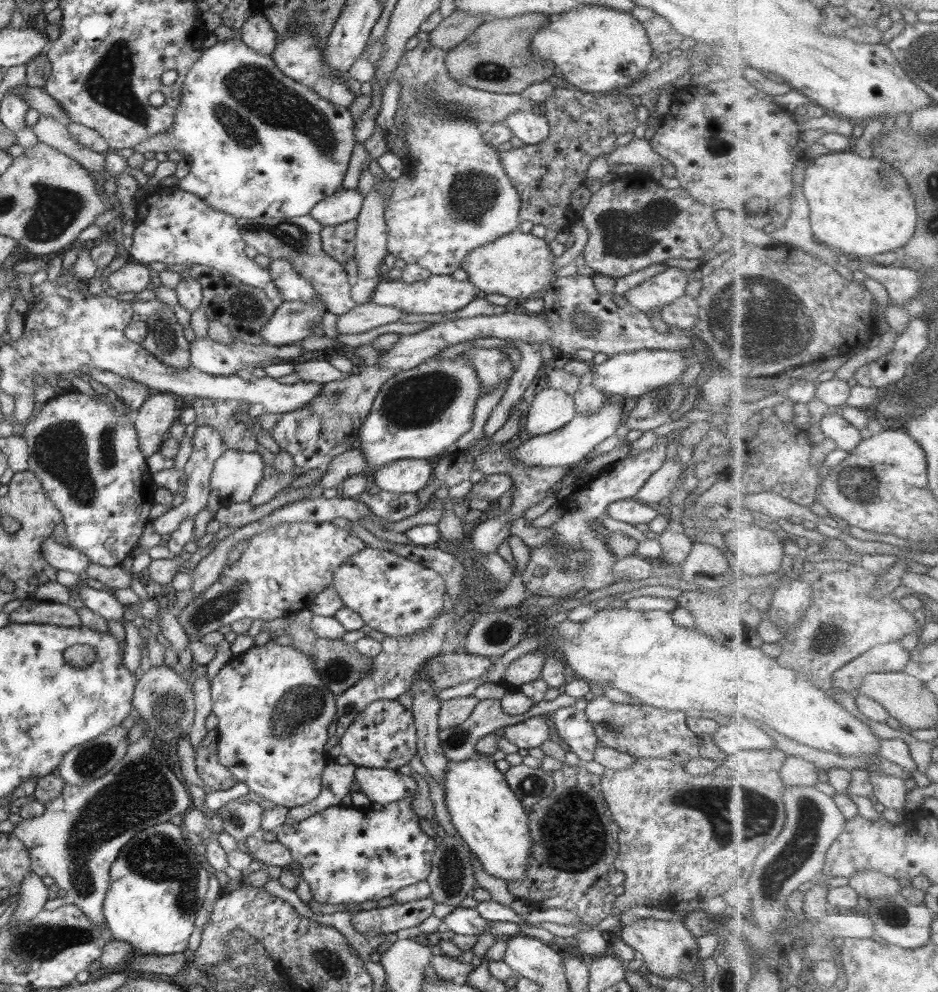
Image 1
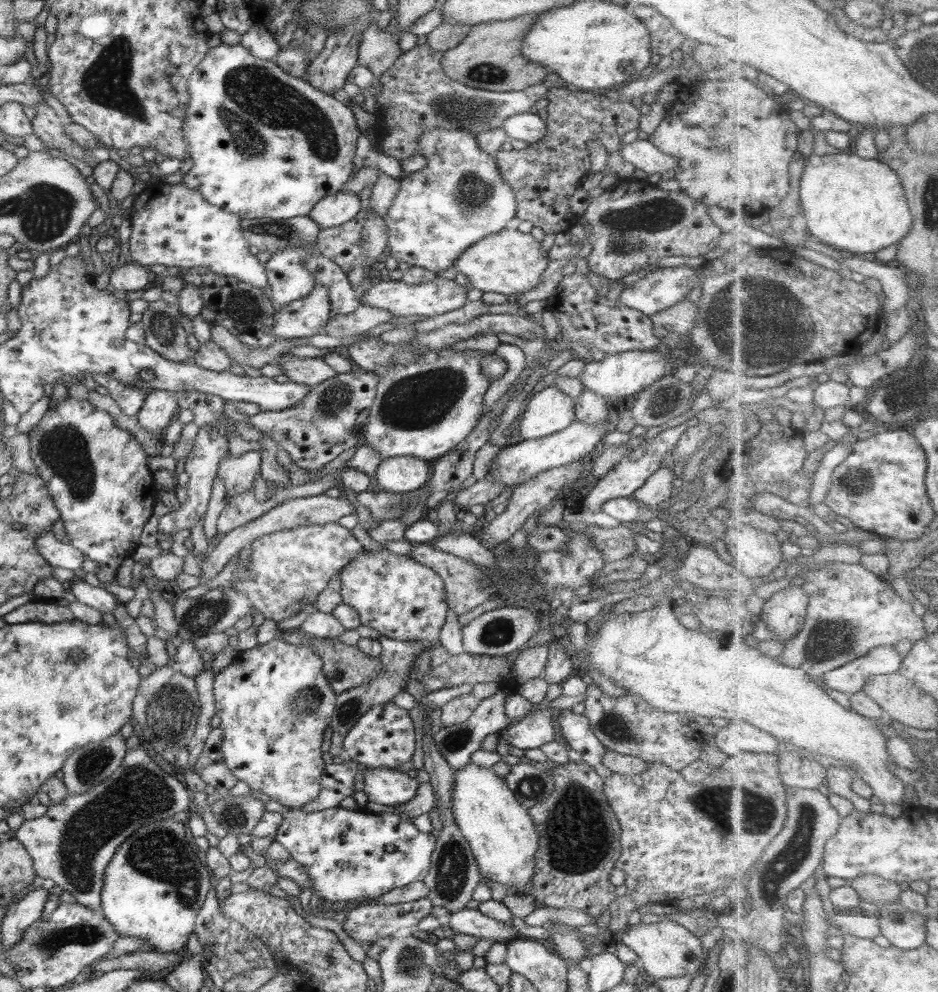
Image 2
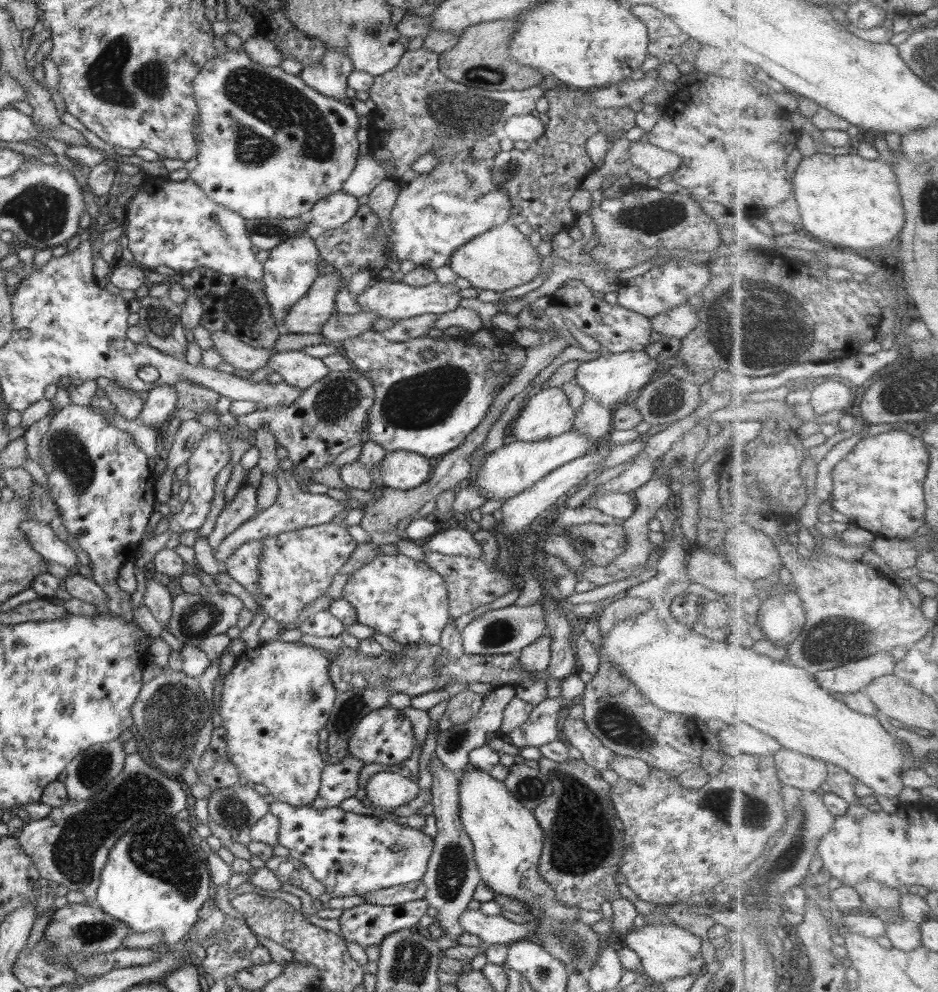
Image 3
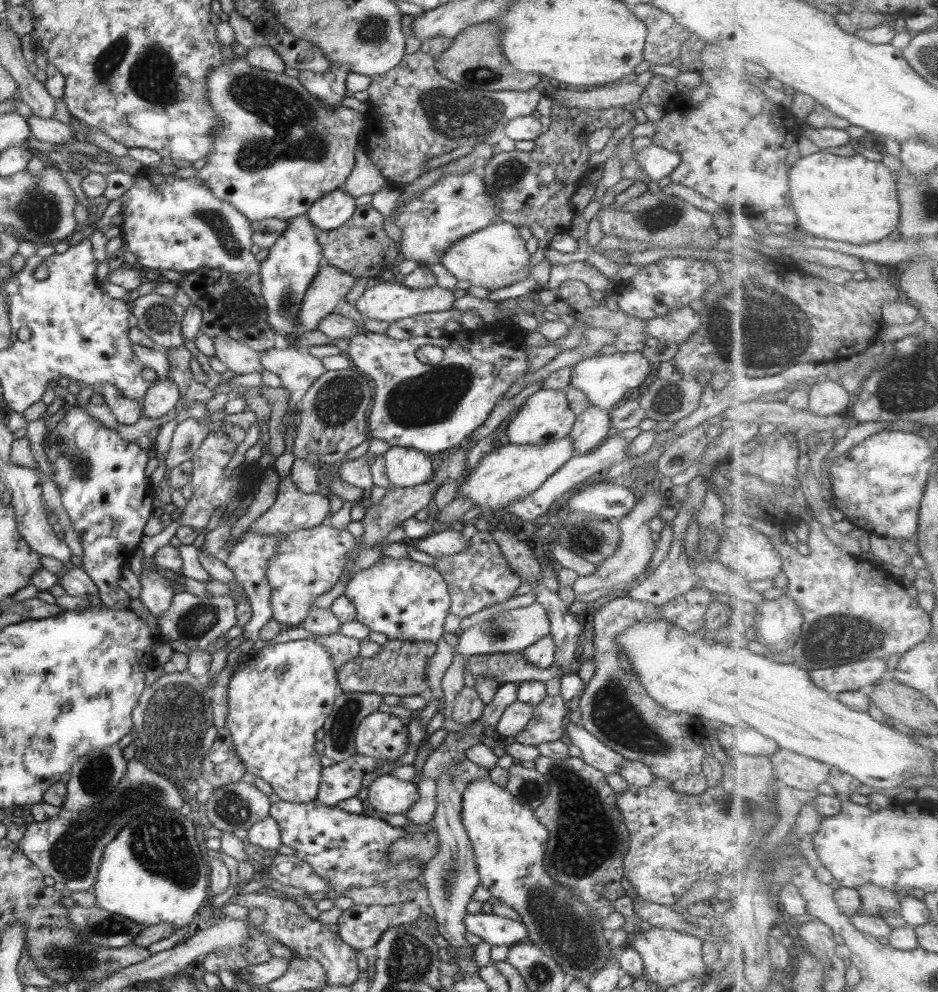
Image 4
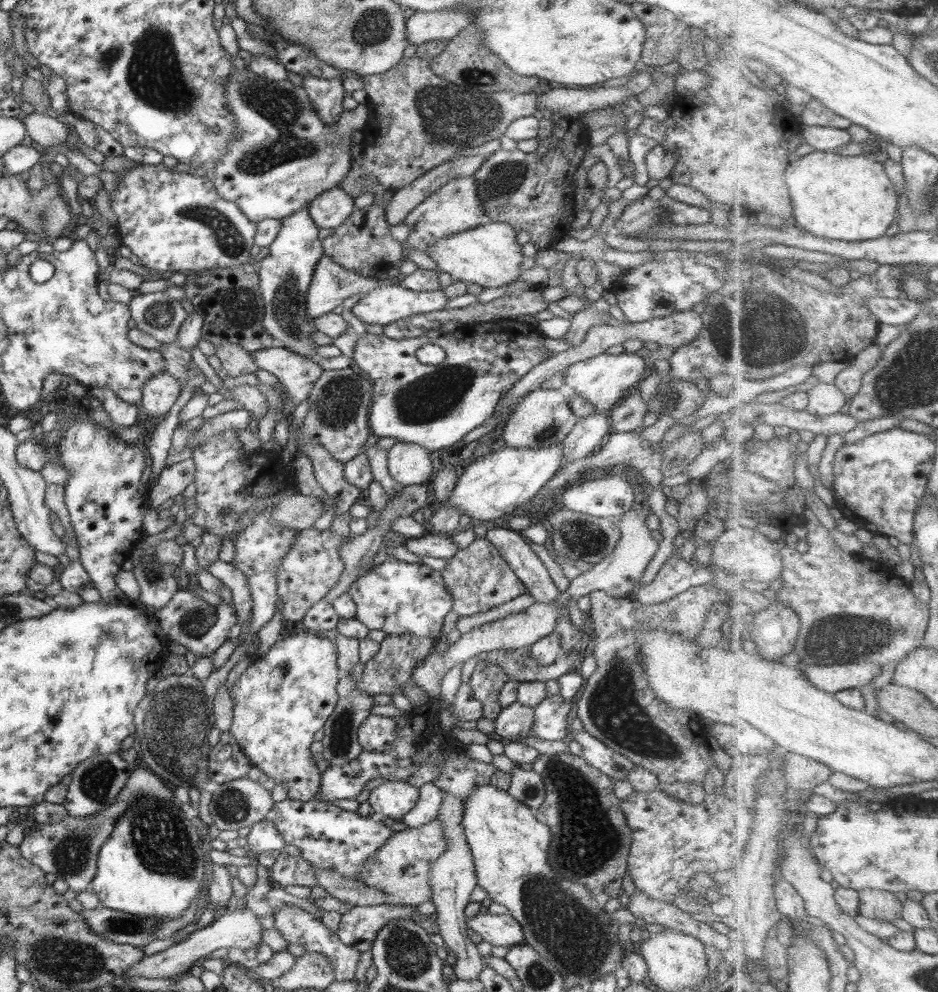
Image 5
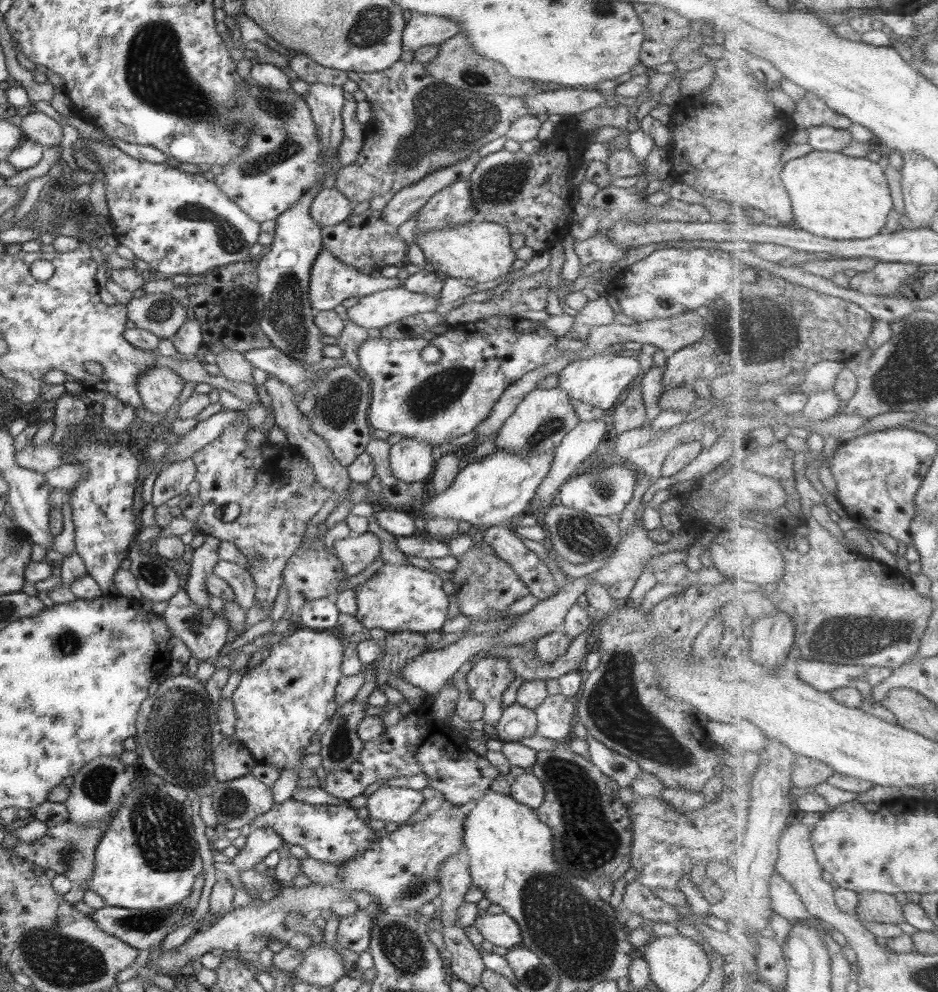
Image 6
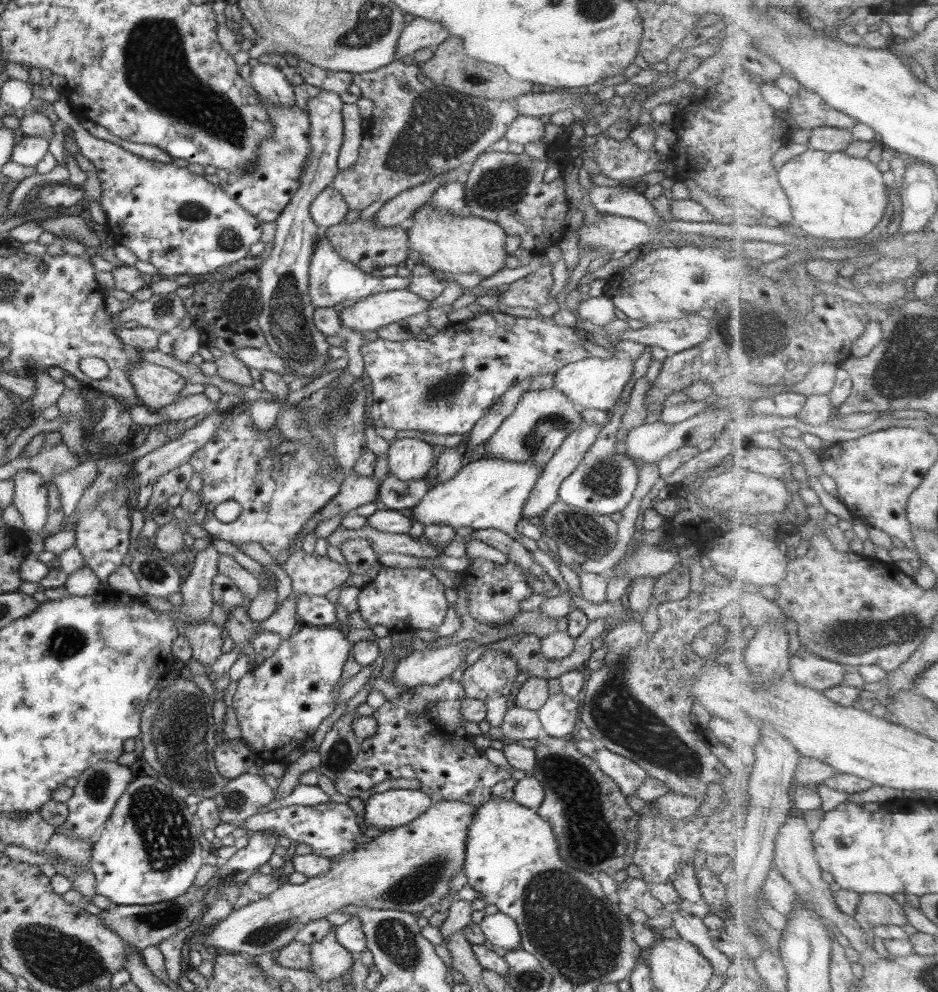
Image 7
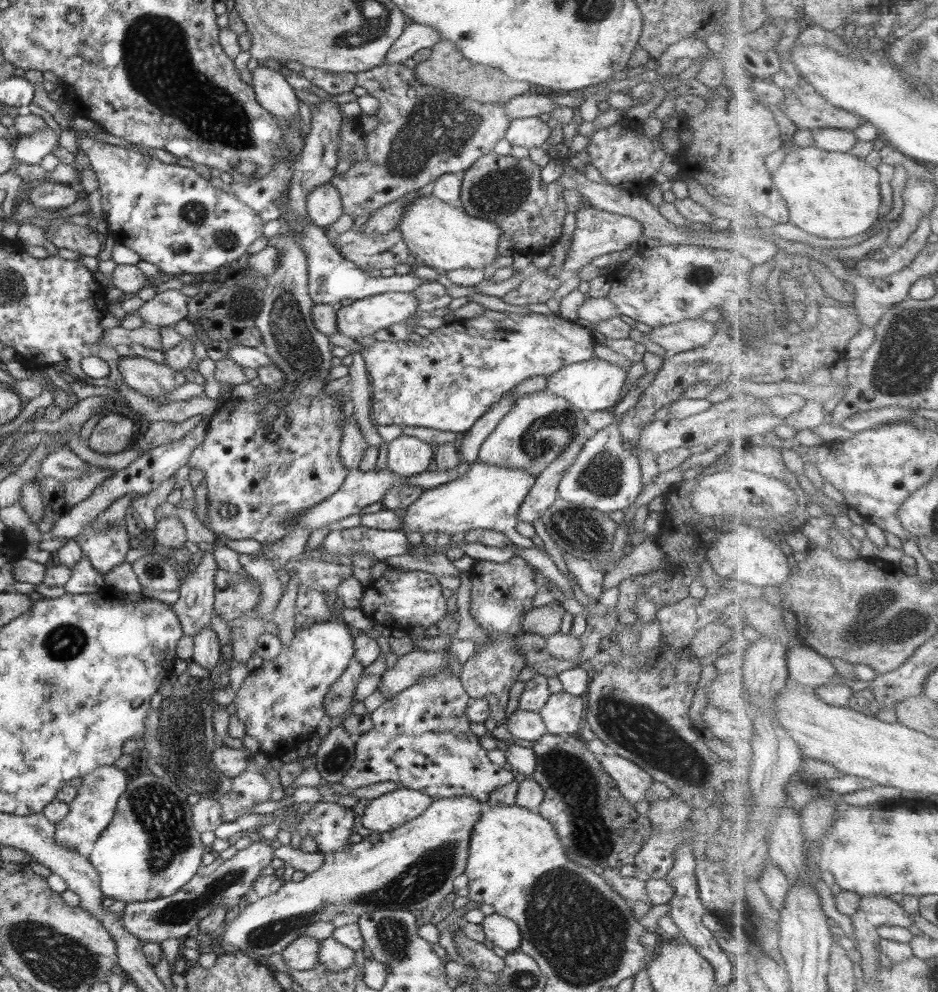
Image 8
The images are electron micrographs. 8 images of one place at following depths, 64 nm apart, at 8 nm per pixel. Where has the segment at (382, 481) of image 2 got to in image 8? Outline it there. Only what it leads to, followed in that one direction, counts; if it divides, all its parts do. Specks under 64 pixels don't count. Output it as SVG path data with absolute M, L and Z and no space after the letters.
M401 435L388 444L387 467L401 477L417 477L430 470L432 444L426 444L414 436Z

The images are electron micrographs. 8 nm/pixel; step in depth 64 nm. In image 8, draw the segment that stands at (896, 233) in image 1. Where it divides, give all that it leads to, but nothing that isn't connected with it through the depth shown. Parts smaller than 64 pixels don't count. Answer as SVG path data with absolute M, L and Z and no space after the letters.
M816 145L792 150L774 182L790 204L792 223L814 237L852 238L872 230L882 216L882 174L850 152L830 152Z

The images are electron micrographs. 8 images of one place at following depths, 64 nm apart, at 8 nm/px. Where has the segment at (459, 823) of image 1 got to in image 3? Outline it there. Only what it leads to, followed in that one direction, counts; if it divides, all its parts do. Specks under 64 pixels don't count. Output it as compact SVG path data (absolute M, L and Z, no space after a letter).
M472 767L460 774L459 817L472 842L474 859L478 871L480 871L481 882L494 893L511 897L526 905L527 921L534 919L536 923L533 931L536 942L541 944L554 958L560 959L570 973L581 973L585 968L591 967L597 961L600 951L605 945L604 938L602 935L596 934L588 924L583 924L578 920L578 910L560 904L554 898L554 890L548 886L548 882L540 880L538 862L542 853L544 829L536 820L533 809L526 808L503 782L492 778L484 770Z

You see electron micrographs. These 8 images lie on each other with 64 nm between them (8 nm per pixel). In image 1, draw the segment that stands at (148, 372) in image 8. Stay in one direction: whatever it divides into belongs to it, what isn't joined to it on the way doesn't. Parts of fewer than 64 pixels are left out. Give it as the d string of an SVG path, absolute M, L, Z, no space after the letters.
M152 392L144 405L133 413L142 454L154 455L169 438L170 429L180 416L181 405L172 393Z

